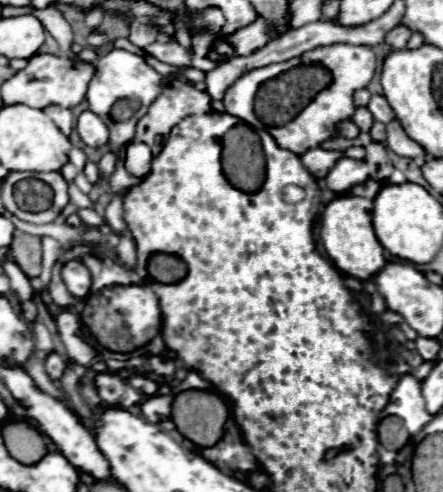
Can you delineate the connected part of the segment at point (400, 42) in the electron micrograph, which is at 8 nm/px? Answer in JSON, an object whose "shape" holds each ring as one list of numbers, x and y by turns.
{"shape":[[396,25,396,29,392,29,386,35,386,43,390,45,390,49,404,49,410,35,412,35,412,31,406,25]]}

